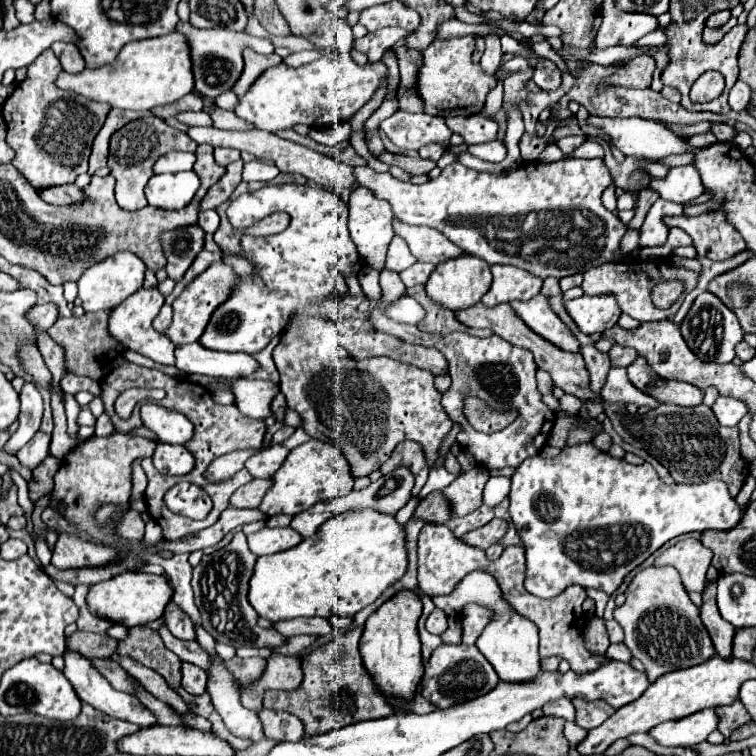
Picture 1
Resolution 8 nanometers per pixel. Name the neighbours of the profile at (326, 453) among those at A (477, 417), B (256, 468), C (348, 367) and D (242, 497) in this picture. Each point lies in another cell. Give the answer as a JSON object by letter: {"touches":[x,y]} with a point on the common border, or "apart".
{"A":"apart","B":{"touches":[281,465]},"C":{"touches":[342,453]},"D":{"touches":[265,493]}}

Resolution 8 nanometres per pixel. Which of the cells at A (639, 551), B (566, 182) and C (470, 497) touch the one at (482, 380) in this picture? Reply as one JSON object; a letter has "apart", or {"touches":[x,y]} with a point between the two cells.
{"A":{"touches":[526,458]},"B":"apart","C":{"touches":[483,467]}}

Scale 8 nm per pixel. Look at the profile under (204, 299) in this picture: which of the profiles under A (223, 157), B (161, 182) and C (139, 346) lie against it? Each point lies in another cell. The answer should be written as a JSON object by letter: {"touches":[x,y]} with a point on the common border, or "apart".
{"A":"apart","B":"apart","C":{"touches":[169,339]}}

